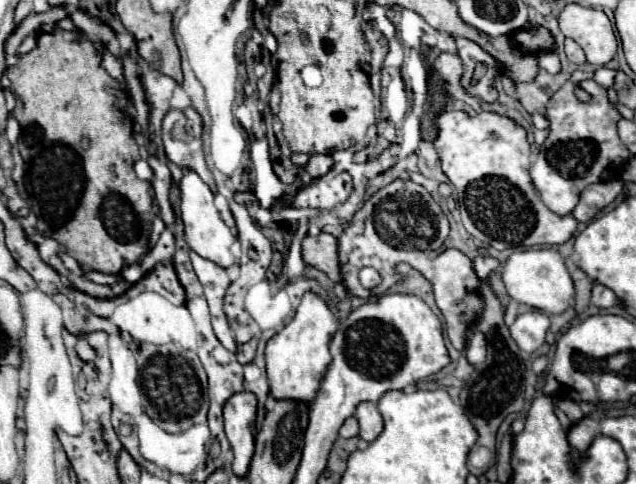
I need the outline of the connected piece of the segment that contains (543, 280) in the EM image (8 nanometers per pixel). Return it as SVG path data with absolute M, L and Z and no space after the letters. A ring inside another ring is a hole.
M527 249L513 253L503 265L503 283L511 299L535 307L547 315L559 315L573 305L575 287L563 257L555 249Z

